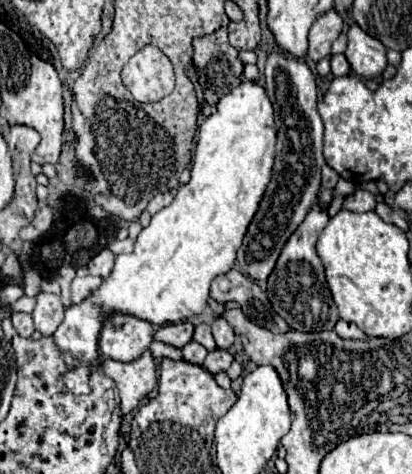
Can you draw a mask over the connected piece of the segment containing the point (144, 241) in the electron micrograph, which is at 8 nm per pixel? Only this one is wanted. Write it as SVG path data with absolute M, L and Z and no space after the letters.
M243 81L237 89L221 97L217 103L217 113L207 117L199 127L199 139L195 157L191 163L191 181L181 185L173 203L151 217L151 223L143 227L135 241L133 253L117 255L111 275L81 303L65 309L65 319L53 333L53 341L63 353L67 371L59 377L65 389L73 395L87 395L91 391L89 377L97 369L99 361L99 331L105 319L113 313L133 315L137 319L149 321L153 325L181 323L193 315L203 313L209 299L211 281L227 273L235 263L235 253L241 247L245 229L257 211L257 205L269 183L269 173L275 157L277 129L273 123L273 107L265 89L255 81Z

